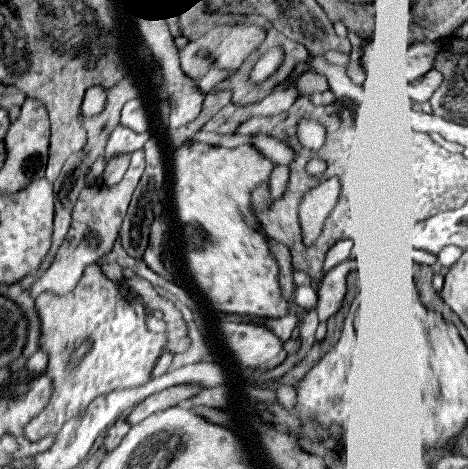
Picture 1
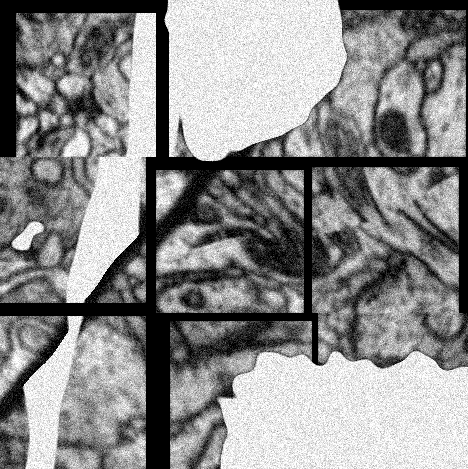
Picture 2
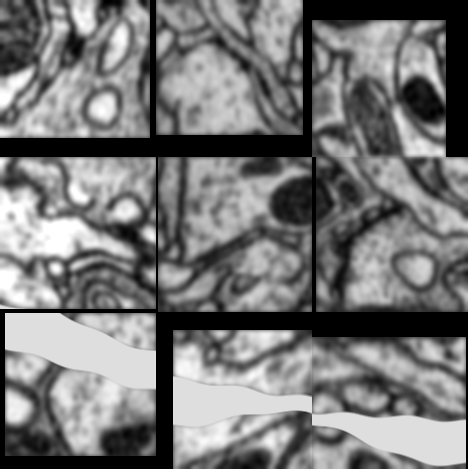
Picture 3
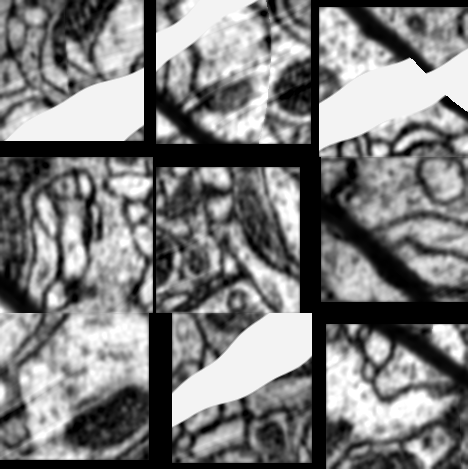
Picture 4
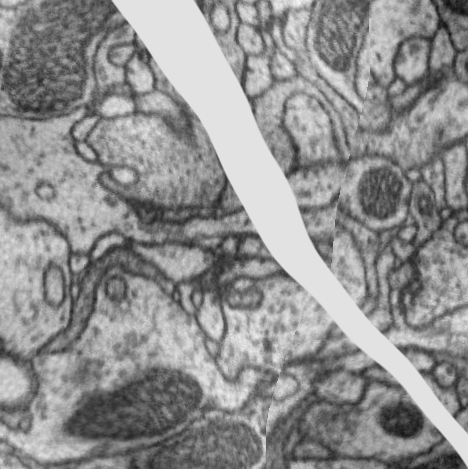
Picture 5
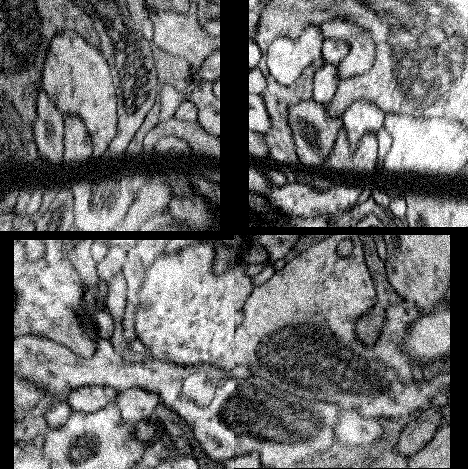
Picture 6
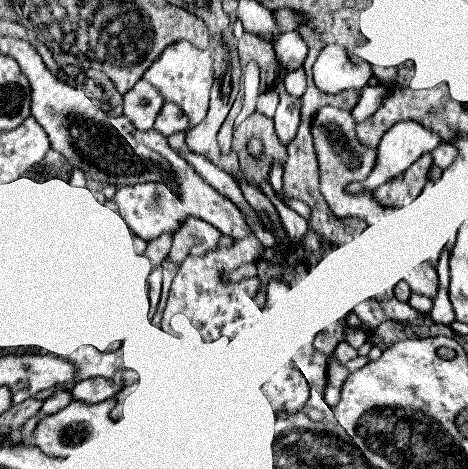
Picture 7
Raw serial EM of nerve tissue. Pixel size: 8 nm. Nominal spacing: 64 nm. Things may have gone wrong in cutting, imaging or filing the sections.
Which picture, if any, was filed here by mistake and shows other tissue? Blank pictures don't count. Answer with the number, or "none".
none

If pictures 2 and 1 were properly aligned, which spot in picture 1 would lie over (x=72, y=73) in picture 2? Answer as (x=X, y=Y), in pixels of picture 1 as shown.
(x=324, y=45)

